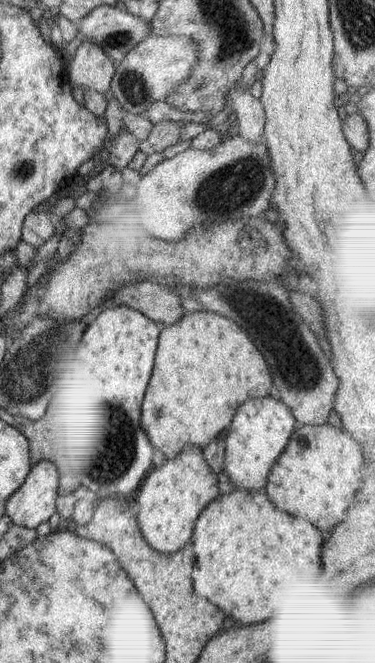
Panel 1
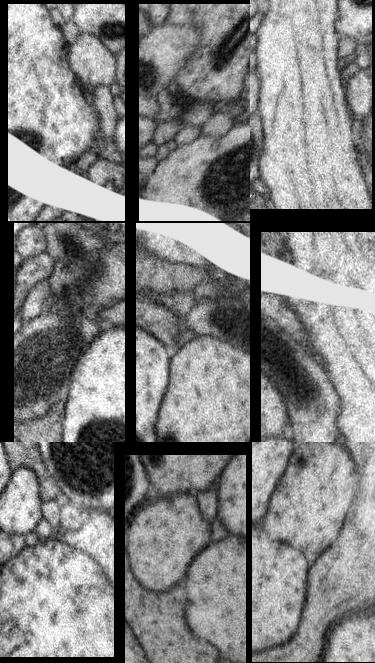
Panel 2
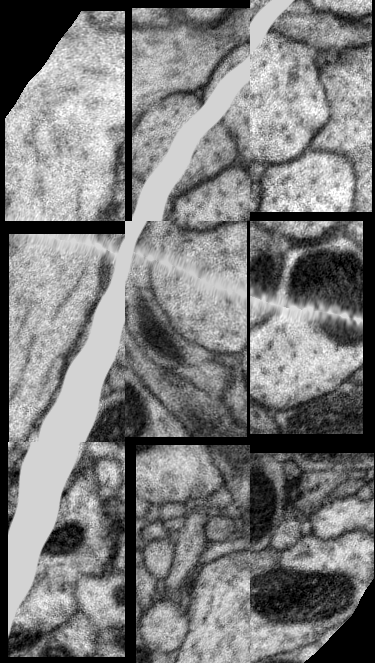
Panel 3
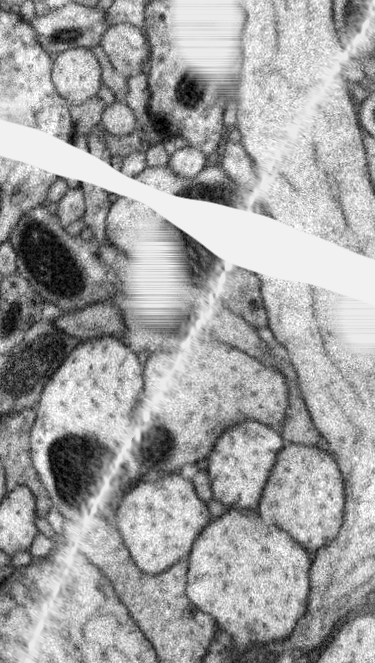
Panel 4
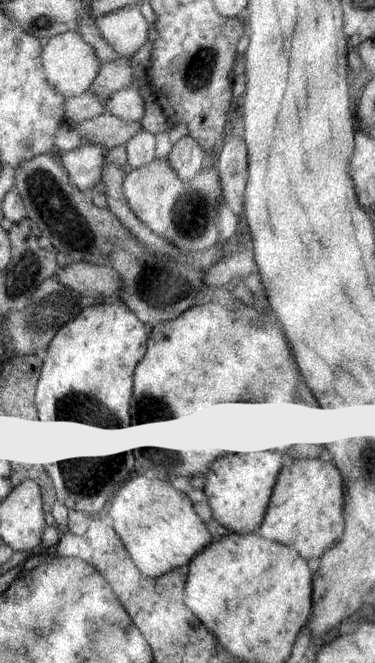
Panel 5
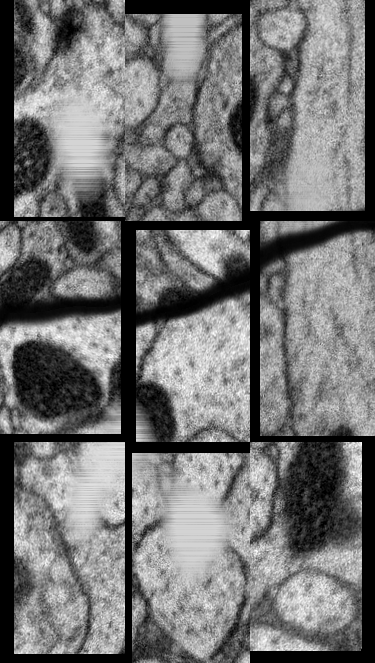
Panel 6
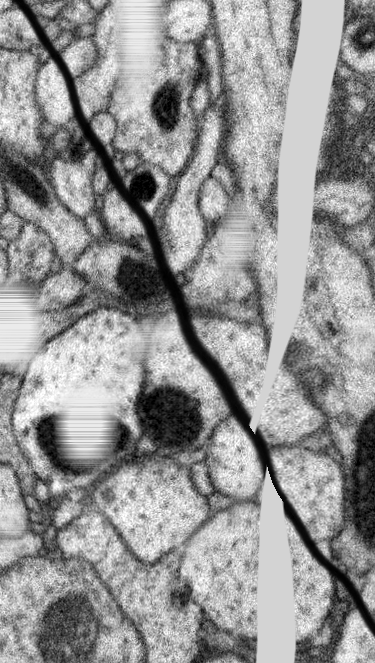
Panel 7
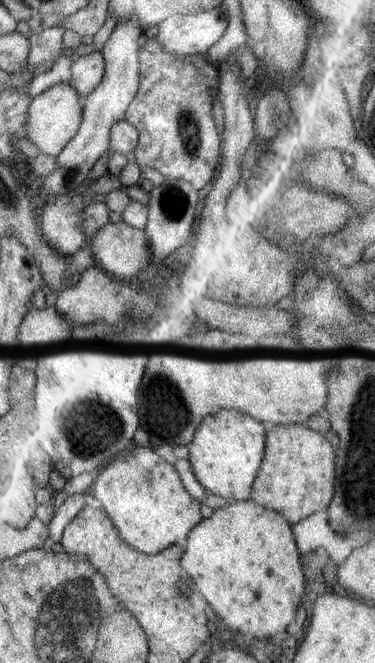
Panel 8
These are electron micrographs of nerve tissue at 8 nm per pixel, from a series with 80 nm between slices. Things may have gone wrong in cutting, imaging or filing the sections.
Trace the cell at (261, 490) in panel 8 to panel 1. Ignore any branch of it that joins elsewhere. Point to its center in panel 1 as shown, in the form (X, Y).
(315, 480)

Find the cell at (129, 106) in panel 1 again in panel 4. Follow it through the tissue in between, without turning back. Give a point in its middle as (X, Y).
(125, 47)

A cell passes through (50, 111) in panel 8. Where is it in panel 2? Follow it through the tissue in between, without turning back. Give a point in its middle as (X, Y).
(91, 61)

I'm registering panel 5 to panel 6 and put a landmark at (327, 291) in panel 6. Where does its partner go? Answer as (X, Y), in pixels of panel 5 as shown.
(312, 273)

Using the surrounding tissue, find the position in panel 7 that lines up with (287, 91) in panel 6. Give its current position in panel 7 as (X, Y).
(210, 76)

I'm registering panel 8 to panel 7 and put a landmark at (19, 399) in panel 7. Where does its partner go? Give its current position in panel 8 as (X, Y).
(37, 396)

